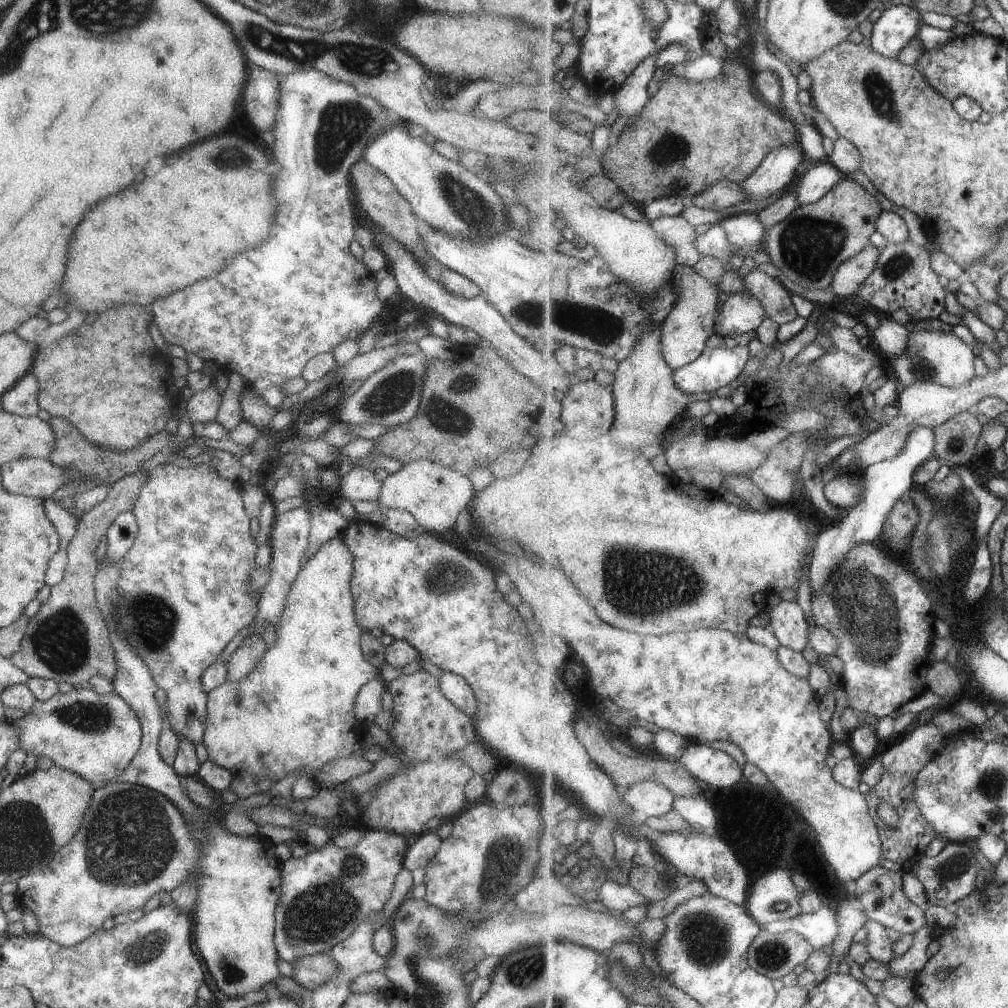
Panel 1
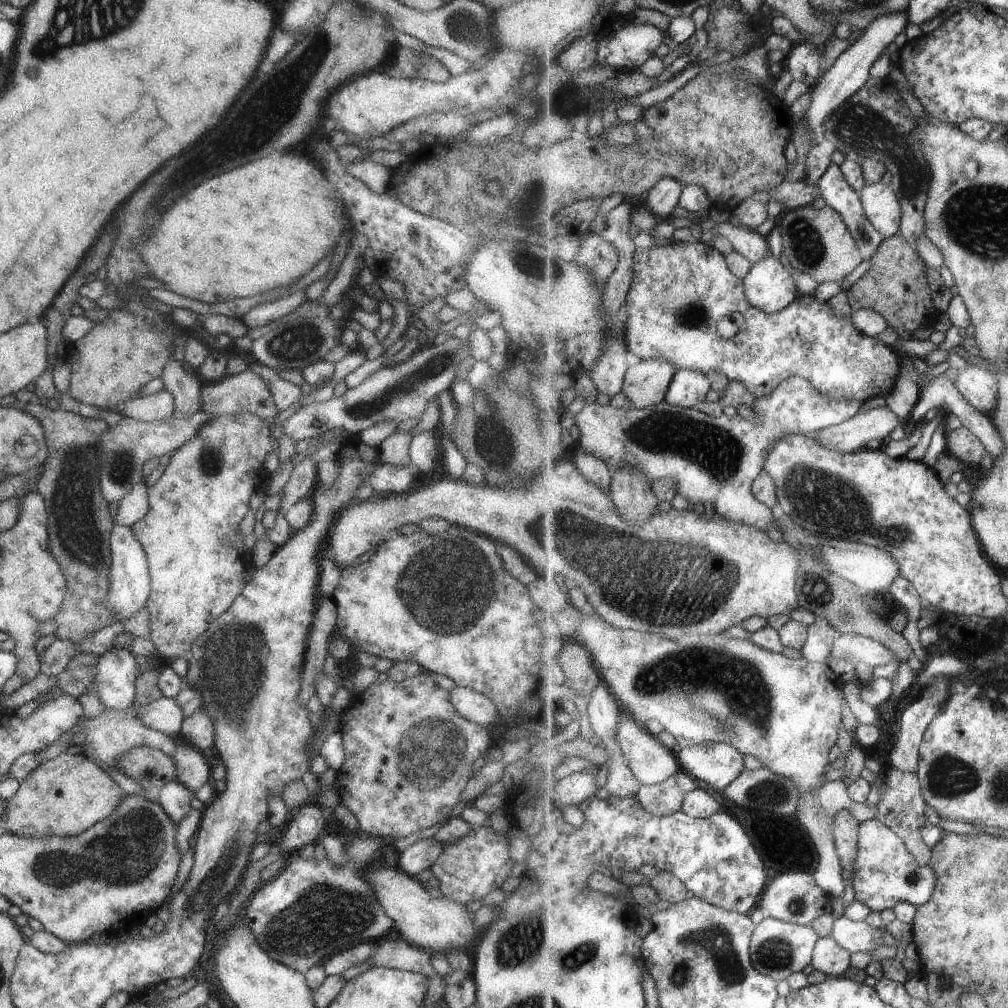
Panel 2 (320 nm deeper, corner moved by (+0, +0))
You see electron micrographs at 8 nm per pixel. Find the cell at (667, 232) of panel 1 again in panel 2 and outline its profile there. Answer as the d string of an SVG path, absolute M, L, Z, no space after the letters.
M664 176L653 185L643 201L655 216L663 221L669 221L672 218L671 212L680 204L684 186L678 178Z

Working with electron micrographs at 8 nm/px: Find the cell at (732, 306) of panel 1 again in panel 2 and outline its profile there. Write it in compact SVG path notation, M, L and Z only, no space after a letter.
M771 254L755 263L743 280L749 302L768 313L787 308L801 296L793 274Z

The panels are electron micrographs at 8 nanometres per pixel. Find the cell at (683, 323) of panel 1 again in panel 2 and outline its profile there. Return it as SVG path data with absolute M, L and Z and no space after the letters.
M642 359L626 374L622 392L635 409L646 409L665 401L678 367L665 359Z

